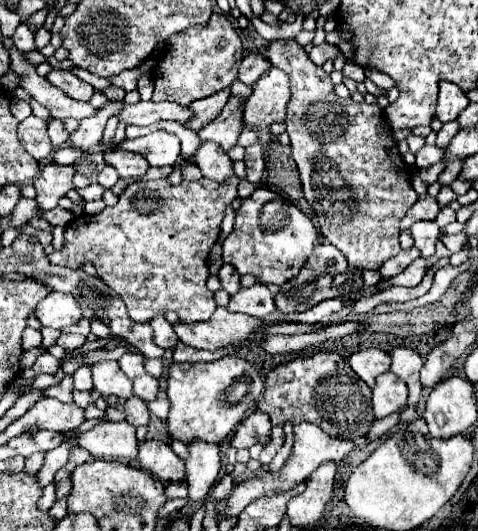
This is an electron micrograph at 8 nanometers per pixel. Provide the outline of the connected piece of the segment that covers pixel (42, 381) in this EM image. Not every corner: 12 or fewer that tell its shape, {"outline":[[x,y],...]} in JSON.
{"outline":[[62,364],[56,376],[37,375],[21,390],[20,396],[34,389],[42,389],[59,384],[65,376]]}

